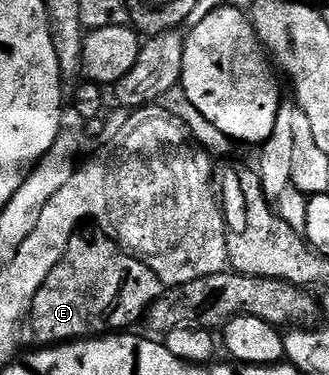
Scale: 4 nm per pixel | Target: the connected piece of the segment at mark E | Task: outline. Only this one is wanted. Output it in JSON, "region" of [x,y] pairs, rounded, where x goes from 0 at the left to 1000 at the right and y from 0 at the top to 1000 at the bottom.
{"region":[[[222,624],[182,701],[140,736],[140,757],[116,768],[97,803],[91,861],[97,891],[122,917],[191,917],[234,907],[264,907],[331,885],[377,885],[398,859],[441,845],[450,824],[498,781],[505,765],[486,739],[422,688],[368,661],[337,632],[301,635],[292,624]]]}

